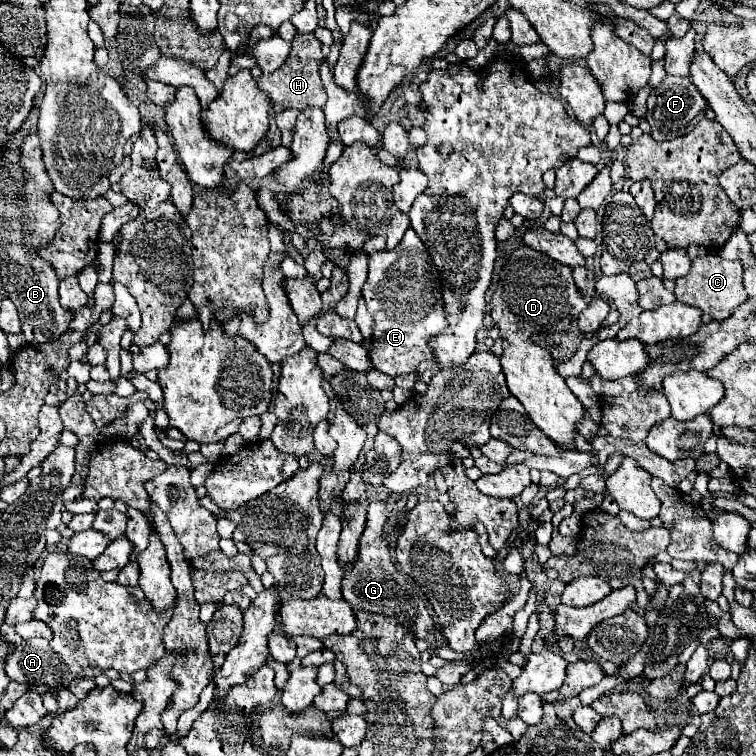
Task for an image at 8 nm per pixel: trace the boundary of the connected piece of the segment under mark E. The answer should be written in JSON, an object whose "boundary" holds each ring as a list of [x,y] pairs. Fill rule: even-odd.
{"boundary":[[[408,229],[392,251],[378,251],[368,257],[368,279],[364,283],[364,299],[374,317],[374,337],[370,359],[374,369],[396,377],[412,373],[420,361],[432,359],[430,339],[448,327],[444,315],[442,283],[438,267],[434,267],[422,239]]]}

